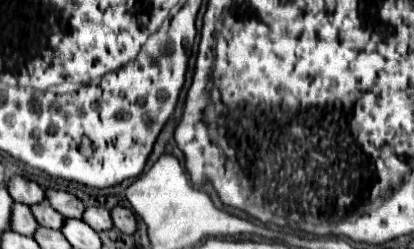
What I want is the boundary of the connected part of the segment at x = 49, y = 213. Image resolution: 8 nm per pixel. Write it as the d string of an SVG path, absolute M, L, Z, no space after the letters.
M48 202L34 204L34 206L30 206L30 210L32 210L32 216L36 216L36 222L40 226L48 226L48 228L54 228L54 230L62 228L64 216L60 216Z

